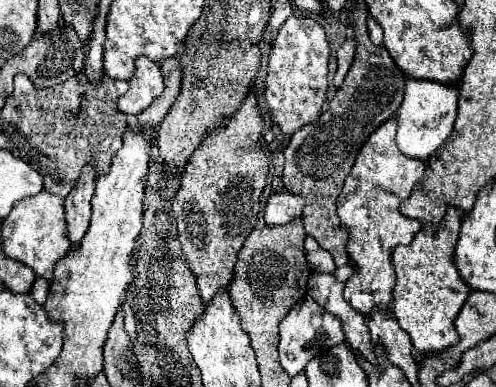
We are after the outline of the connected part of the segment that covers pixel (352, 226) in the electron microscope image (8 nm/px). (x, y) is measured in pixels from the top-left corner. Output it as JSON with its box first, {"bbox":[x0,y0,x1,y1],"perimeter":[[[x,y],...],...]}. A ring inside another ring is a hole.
{"bbox":[338,117,424,315],"perimeter":[[[396,117],[388,119],[370,135],[362,145],[350,175],[338,195],[338,217],[340,225],[348,229],[350,239],[346,243],[346,253],[354,267],[354,275],[344,283],[344,299],[352,309],[370,315],[374,309],[382,307],[388,311],[394,287],[392,251],[398,245],[410,245],[414,235],[420,231],[420,223],[414,219],[400,217],[398,205],[410,197],[414,185],[424,175],[424,163],[406,159],[396,147]]]}

